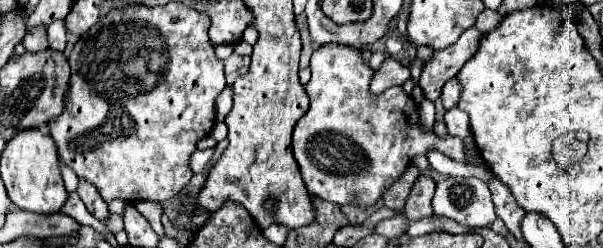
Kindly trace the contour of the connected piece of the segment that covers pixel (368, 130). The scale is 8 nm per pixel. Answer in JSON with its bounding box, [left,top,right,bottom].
[292,44,468,208]

